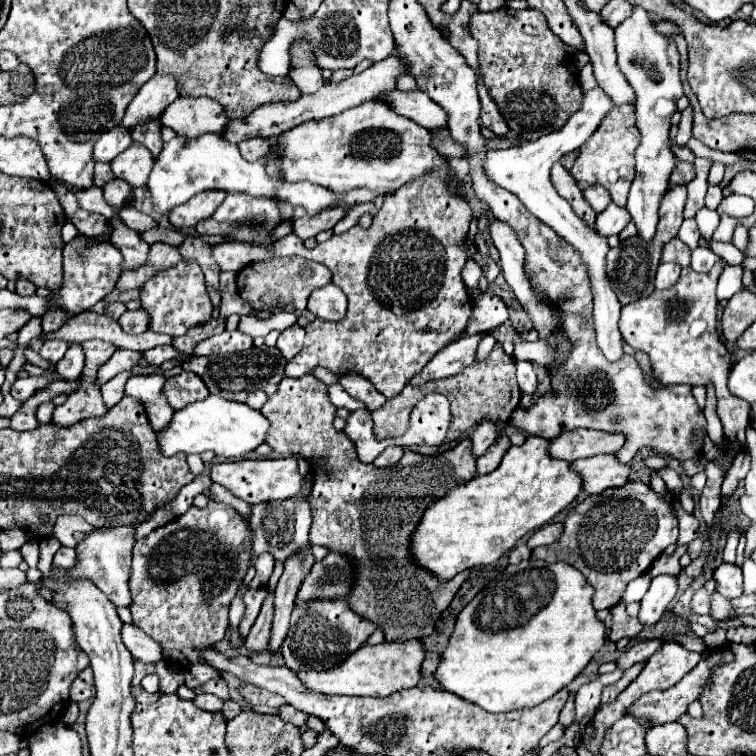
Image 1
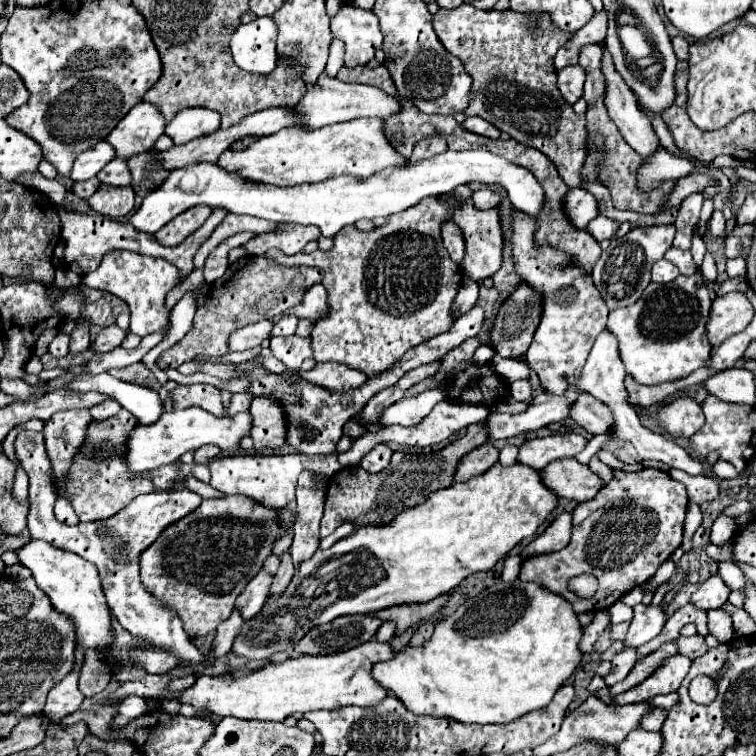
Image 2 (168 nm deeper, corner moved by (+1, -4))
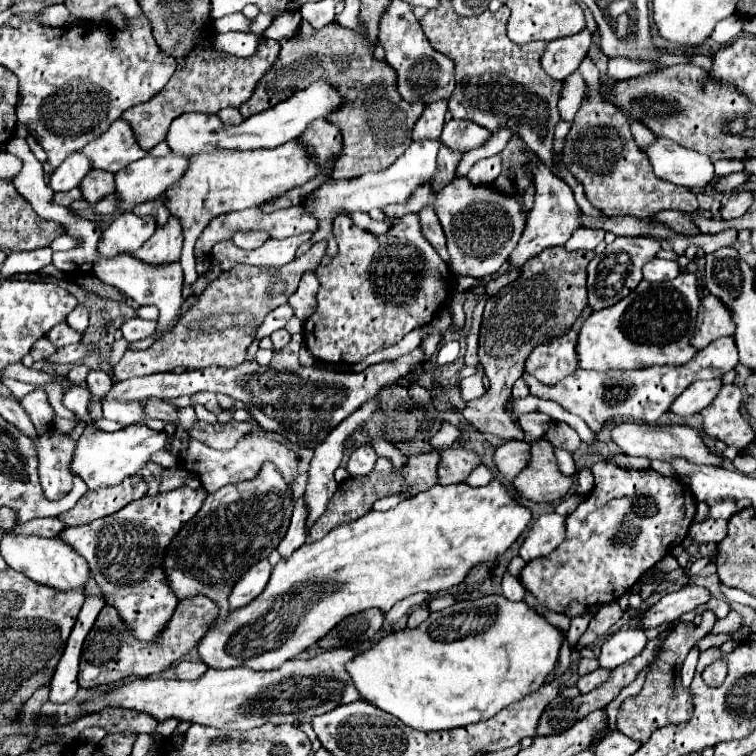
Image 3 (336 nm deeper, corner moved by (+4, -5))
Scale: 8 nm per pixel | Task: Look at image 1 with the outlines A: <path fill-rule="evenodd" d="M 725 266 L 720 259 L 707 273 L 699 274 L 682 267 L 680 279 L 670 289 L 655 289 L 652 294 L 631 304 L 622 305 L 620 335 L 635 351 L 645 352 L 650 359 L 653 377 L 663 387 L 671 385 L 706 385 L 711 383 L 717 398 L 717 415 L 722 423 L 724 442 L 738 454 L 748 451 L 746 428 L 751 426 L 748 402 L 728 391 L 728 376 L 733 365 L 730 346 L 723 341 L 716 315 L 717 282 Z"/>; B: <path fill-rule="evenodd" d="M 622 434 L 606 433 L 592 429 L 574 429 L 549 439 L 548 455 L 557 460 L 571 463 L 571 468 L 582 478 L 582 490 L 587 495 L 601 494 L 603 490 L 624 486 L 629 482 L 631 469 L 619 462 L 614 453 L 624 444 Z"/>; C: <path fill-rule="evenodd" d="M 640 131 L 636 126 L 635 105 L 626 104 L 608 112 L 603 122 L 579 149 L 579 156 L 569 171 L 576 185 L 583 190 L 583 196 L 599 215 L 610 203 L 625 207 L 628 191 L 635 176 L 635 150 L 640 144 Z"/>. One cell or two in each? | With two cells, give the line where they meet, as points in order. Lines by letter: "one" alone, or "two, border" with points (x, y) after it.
A: one
B: two, border (613, 454), (601, 453), (591, 455), (575, 459), (571, 463)
C: two, border (583, 190), (589, 185), (601, 185), (608, 192), (611, 202)

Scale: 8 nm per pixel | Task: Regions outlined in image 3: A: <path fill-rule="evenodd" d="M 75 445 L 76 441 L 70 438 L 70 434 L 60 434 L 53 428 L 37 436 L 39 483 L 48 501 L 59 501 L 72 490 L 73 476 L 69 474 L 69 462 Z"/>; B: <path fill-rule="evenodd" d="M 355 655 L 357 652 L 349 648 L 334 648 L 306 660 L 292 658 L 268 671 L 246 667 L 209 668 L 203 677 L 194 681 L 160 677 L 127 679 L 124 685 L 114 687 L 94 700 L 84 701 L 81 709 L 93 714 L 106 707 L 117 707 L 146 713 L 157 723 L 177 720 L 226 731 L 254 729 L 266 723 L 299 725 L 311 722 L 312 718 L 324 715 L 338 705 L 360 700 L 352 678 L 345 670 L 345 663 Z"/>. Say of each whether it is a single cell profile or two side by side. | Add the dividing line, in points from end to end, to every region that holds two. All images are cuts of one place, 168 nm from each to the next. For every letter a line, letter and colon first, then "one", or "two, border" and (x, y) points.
A: one
B: one

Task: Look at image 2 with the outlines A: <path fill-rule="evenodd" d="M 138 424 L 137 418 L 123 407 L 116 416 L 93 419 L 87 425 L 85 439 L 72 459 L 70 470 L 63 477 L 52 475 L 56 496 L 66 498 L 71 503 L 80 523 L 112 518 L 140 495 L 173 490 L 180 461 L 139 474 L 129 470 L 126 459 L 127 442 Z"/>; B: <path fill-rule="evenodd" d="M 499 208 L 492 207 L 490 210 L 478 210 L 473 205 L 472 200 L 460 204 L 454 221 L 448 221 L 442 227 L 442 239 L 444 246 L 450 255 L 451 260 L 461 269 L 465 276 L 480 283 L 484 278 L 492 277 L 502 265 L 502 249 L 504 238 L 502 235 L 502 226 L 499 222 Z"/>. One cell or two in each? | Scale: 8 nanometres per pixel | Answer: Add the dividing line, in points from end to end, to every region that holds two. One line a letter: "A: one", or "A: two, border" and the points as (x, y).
A: one
B: two, border (454, 220), (464, 238), (465, 248), (461, 264)

